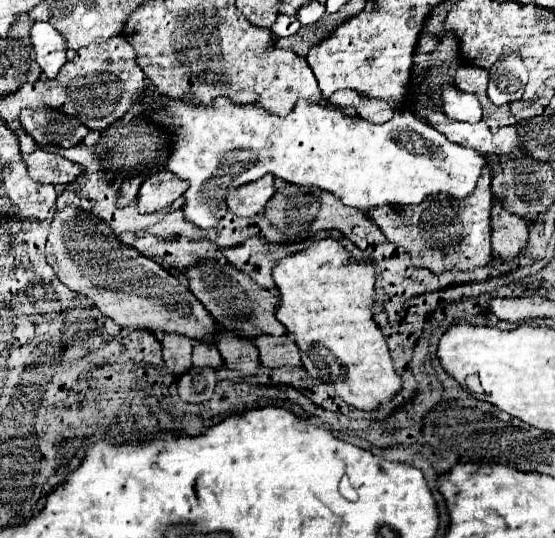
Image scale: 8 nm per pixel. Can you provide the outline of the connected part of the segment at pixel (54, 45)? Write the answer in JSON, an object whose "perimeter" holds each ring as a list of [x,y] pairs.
{"perimeter":[[[34,23],[30,29],[30,41],[36,53],[36,63],[42,73],[52,79],[66,63],[66,45],[62,35],[50,23]]]}

